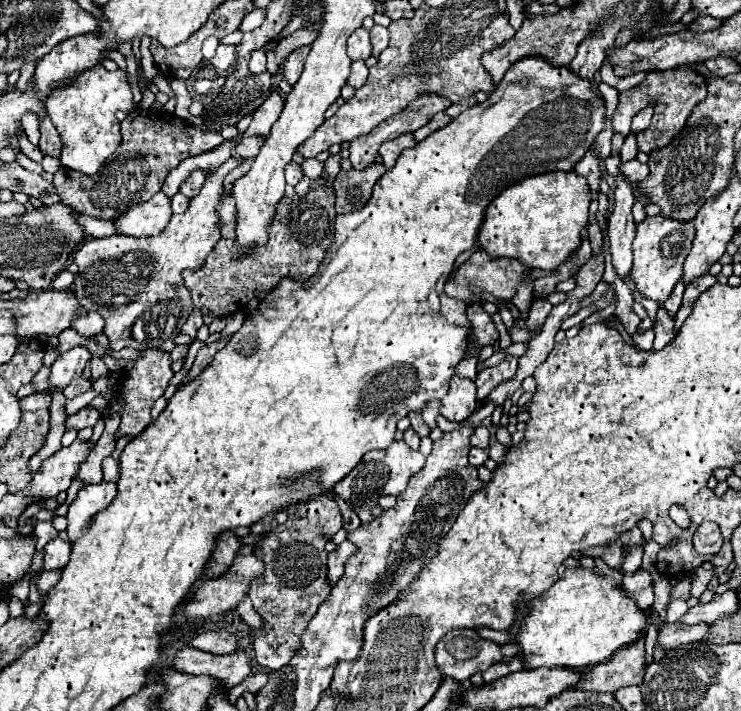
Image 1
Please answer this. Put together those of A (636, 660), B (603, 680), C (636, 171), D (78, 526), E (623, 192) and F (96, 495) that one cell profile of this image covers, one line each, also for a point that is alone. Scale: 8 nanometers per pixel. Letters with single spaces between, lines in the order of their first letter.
A B
C
D F
E

